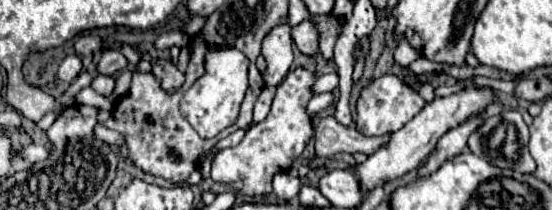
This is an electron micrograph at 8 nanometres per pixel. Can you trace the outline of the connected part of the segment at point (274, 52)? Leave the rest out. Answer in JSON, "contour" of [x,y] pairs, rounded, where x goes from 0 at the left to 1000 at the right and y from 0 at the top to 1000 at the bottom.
{"contour":[[[505,119],[484,157],[476,186],[476,243],[484,329],[476,348],[484,405],[505,405],[516,357],[524,348],[524,319],[531,300],[531,195],[527,195],[527,129]]]}

